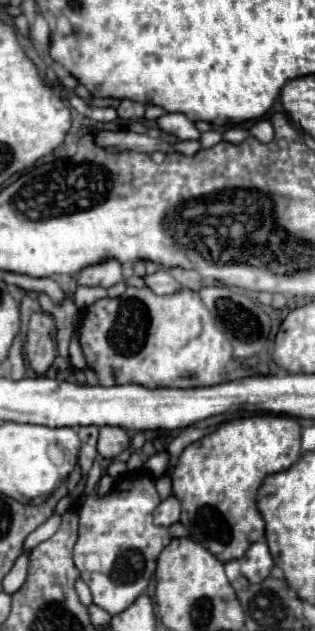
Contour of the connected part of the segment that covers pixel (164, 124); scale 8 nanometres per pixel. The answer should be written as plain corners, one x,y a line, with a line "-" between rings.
179,112
163,114
155,122
165,134
173,134
179,140
199,140
199,136
201,136
201,132
195,128
195,124
185,114
179,114

